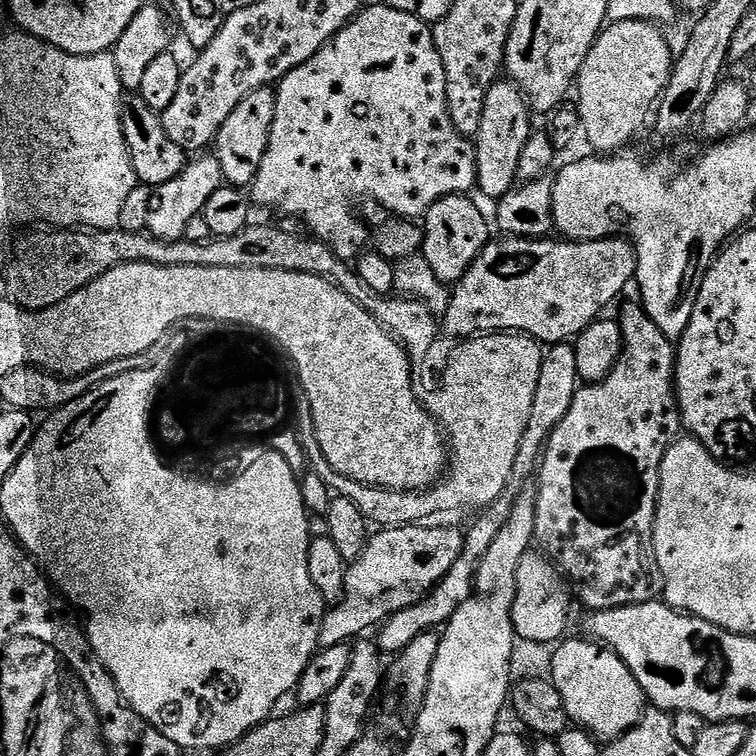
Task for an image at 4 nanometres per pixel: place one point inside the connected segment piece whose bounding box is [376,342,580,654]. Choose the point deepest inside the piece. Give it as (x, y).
(558, 381)

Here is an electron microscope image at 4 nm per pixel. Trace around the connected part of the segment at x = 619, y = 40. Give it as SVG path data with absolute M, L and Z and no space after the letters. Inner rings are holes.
M624 20L609 23L594 42L590 54L586 54L586 62L582 62L582 70L574 85L580 91L580 126L583 135L593 144L600 154L616 154L624 148L640 132L644 123L649 123L658 101L664 94L664 87L672 76L674 67L674 48L659 32L657 25L650 20Z

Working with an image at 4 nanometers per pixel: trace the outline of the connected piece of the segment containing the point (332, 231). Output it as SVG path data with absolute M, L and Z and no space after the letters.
M382 2L365 7L345 26L337 36L332 37L314 58L302 62L284 79L279 81L275 89L276 113L274 126L270 130L270 142L266 146L266 154L262 158L262 166L258 166L258 174L252 179L250 196L253 201L265 204L268 208L277 208L288 216L297 216L305 220L312 227L311 235L319 243L328 245L337 256L349 262L355 261L361 255L364 243L369 243L370 232L363 219L352 212L348 212L348 200L355 196L368 196L369 201L380 204L387 212L394 216L409 218L423 217L434 202L447 196L463 196L476 188L476 146L469 137L463 136L454 126L448 109L448 95L446 94L446 70L442 66L442 54L438 54L438 46L432 37L432 28L424 21L414 18L414 14L402 14L402 10L394 10Z

